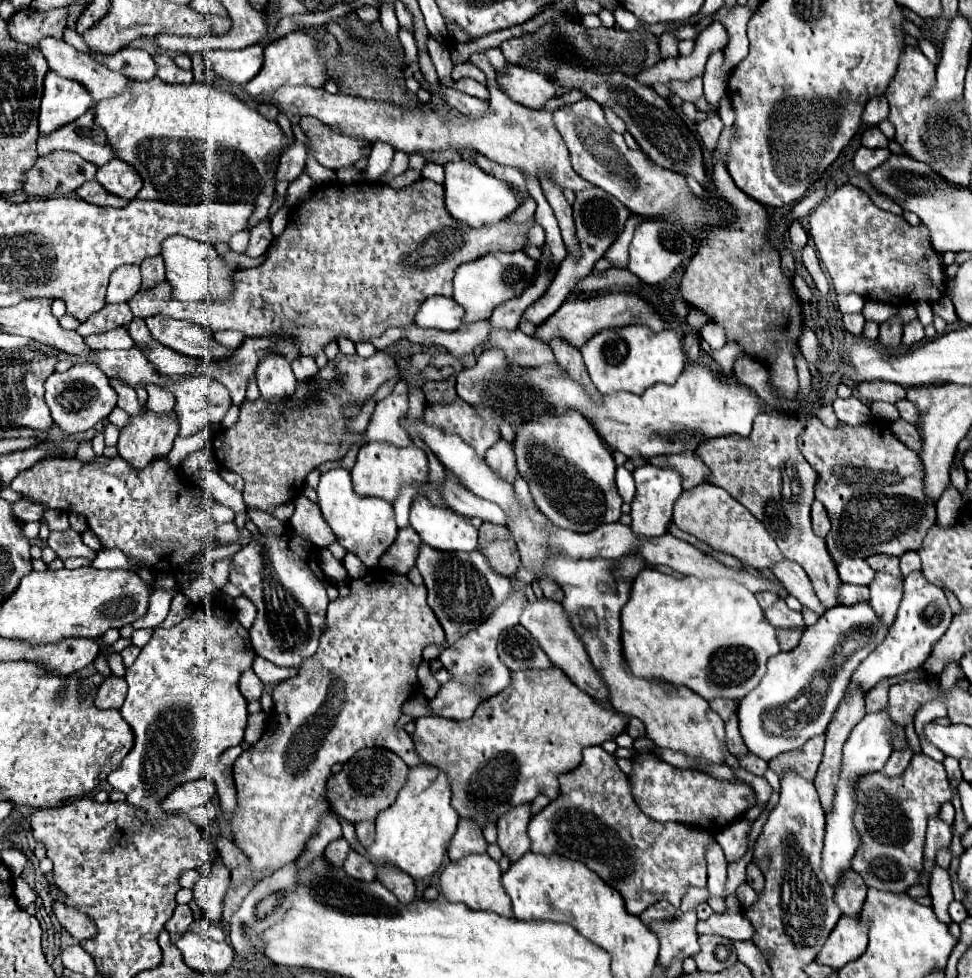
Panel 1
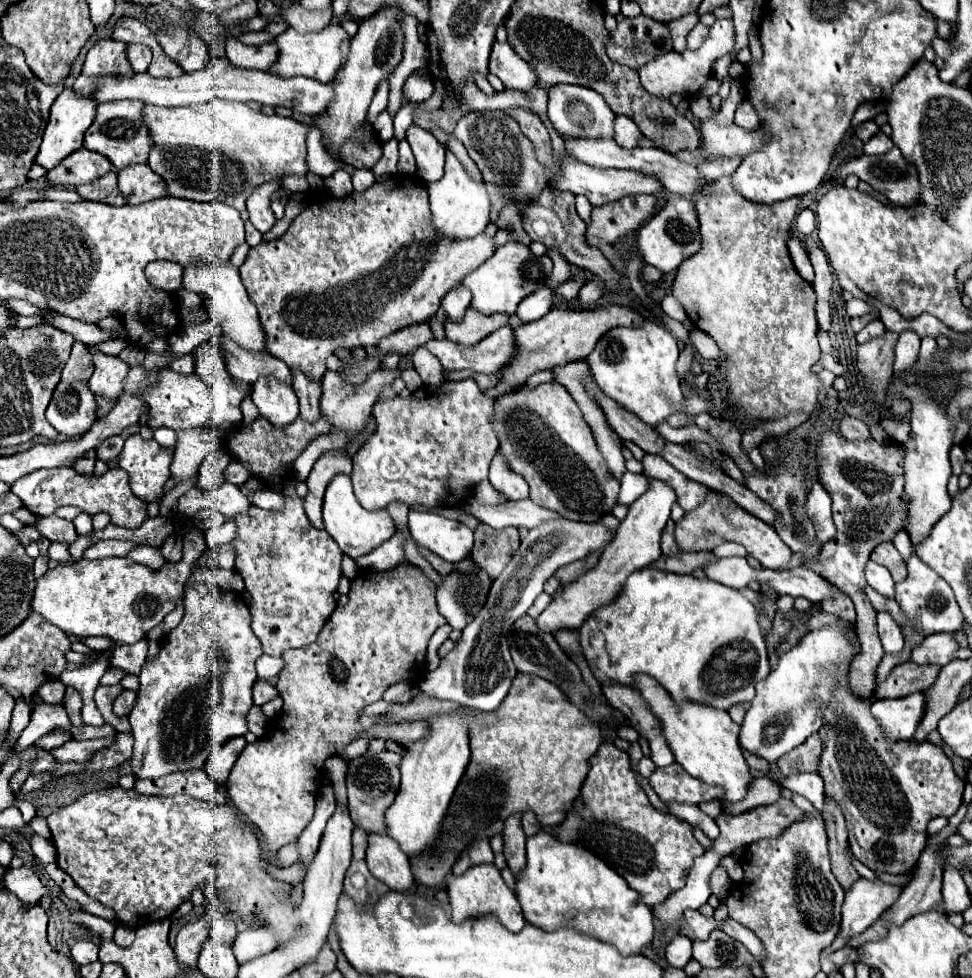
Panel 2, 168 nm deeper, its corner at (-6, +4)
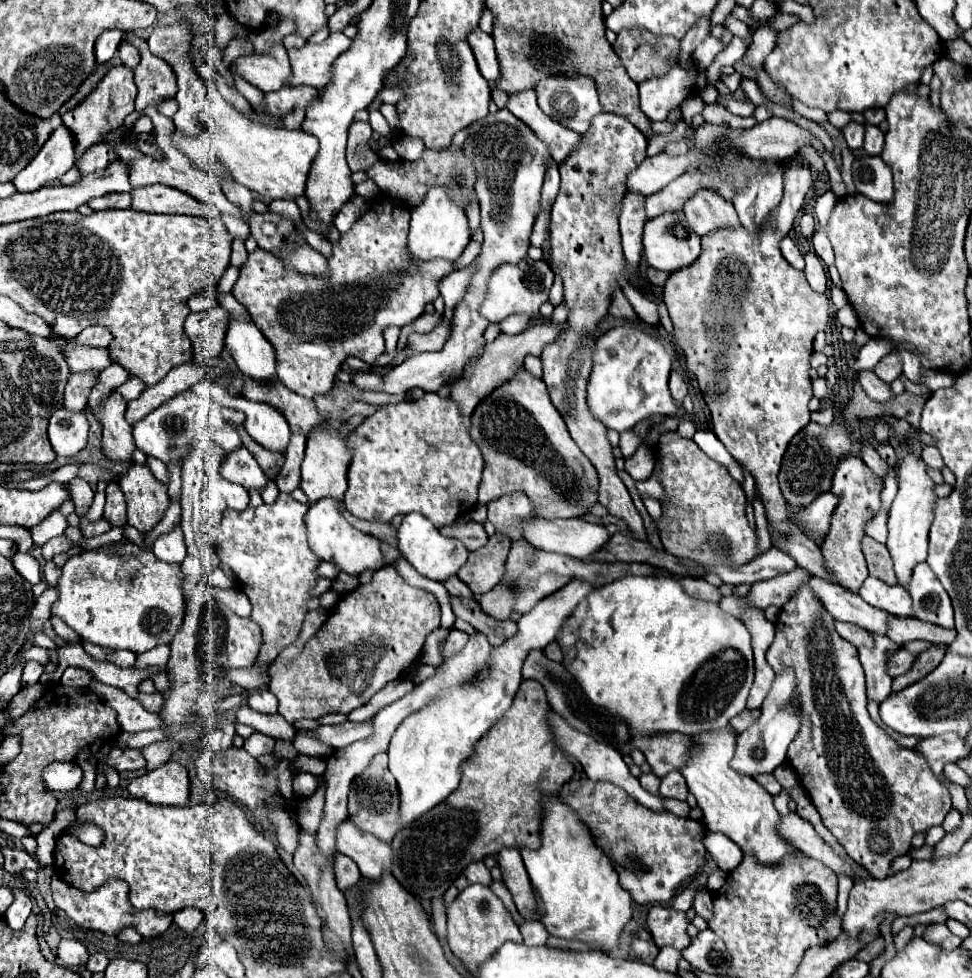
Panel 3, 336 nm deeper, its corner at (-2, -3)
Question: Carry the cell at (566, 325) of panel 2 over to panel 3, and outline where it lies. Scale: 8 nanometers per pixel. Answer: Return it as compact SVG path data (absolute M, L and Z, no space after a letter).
M535 323L531 327L527 327L523 333L517 335L507 335L501 333L493 343L487 343L483 355L471 363L463 375L455 381L455 385L451 387L451 397L459 403L459 409L463 411L463 415L471 415L473 409L479 405L479 401L483 401L491 391L495 391L499 385L507 383L509 379L515 377L515 373L523 367L523 361L527 355L535 355L541 357L543 347L553 343L555 339L559 339L563 335L563 329L559 325L545 325L545 323Z

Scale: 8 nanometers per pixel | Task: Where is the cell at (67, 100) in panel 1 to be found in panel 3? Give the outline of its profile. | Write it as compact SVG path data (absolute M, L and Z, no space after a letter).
M57 127L47 143L41 147L39 155L13 179L17 191L37 191L49 181L59 179L75 163L75 137L67 127Z

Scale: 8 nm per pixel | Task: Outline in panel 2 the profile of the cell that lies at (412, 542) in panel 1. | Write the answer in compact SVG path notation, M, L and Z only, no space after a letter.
M419 548L419 550L421 550L421 554L431 562L431 566L433 566L441 576L455 572L455 564L447 564L445 560L439 560L439 556L435 556L433 552L427 552L427 550L423 550L423 548Z

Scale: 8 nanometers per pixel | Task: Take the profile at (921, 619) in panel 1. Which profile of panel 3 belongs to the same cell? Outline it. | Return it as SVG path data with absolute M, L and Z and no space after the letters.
M927 563L915 565L907 591L913 599L913 617L953 629L951 599Z

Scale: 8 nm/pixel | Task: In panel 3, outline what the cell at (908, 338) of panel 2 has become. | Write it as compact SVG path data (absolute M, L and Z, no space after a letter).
M889 353L889 355L885 355L885 357L875 365L873 371L879 375L879 379L883 379L885 383L891 383L891 381L895 381L895 379L903 373L901 357L899 357L897 353Z

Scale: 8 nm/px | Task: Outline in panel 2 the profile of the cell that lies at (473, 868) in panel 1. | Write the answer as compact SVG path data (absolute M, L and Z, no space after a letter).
M479 864L469 868L463 876L447 876L447 892L451 898L451 920L455 924L461 924L469 918L481 918L481 916L495 916L507 930L521 932L527 924L523 910L517 902L517 896L505 886L499 870L493 864Z

